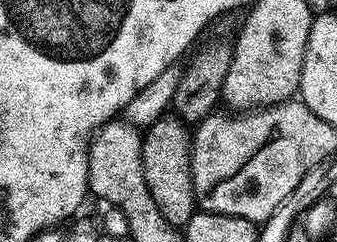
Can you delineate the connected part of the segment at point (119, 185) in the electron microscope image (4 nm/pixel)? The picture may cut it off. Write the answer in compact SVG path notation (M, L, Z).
M116 118L111 120L107 124L103 124L102 127L93 135L90 144L90 150L87 152L87 180L88 180L88 189L93 196L97 196L103 200L104 203L111 205L112 207L122 207L124 204L128 203L131 200L137 199L151 199L152 194L149 192L148 183L145 182L145 172L144 172L144 158L143 158L143 136L135 125L123 118Z

